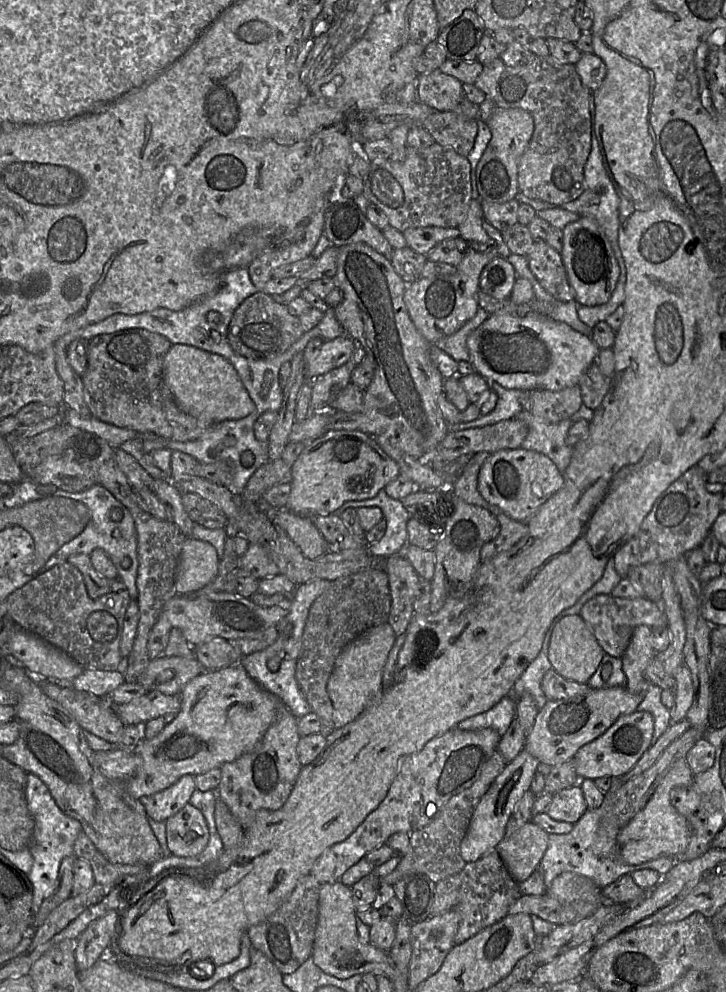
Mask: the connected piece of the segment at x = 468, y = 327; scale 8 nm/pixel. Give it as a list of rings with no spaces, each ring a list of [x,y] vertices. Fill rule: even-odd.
[[[479,308],[475,316],[469,320],[462,328],[450,336],[438,340],[435,344],[439,349],[450,355],[455,361],[470,361],[470,355],[467,348],[467,339],[469,335],[479,327],[490,314],[482,308]]]

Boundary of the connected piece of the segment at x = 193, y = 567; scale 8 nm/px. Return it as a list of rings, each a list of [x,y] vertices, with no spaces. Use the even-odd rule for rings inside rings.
[[[191,537],[186,538],[176,568],[176,593],[190,594],[207,586],[216,577],[219,562],[213,545]]]

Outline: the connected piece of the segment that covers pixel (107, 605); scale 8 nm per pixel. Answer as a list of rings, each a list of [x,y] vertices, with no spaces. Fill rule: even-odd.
[[[64,562],[35,575],[24,586],[12,592],[6,601],[7,615],[17,627],[61,649],[84,668],[117,671],[122,658],[120,641],[124,617],[131,601],[130,594],[126,589],[115,593],[109,592],[98,598],[91,598],[88,595],[81,572],[72,564]]]

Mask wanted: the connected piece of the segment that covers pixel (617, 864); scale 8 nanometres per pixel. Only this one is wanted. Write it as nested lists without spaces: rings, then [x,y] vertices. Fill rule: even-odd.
[[[609,790],[598,809],[587,810],[568,834],[549,834],[547,850],[536,870],[523,882],[525,883],[537,871],[541,871],[547,888],[552,880],[563,872],[574,872],[591,879],[600,889],[616,881],[623,875],[632,874],[639,868],[618,858],[617,834],[619,822],[611,809],[612,790]]]

